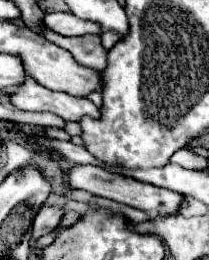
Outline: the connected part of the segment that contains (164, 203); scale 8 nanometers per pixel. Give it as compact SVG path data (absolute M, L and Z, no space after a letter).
M73 164L73 168L67 174L67 180L69 180L69 188L87 190L95 196L103 196L103 198L109 198L109 200L115 200L115 202L121 202L121 204L127 204L127 206L133 206L133 208L139 208L145 212L153 212L153 216L163 216L163 218L179 214L181 204L187 200L185 196L179 196L173 190L165 190L165 188L159 188L153 184L137 182L133 178L123 178L123 176L111 174L99 166L93 166L93 164Z

